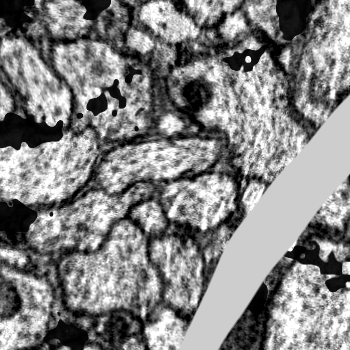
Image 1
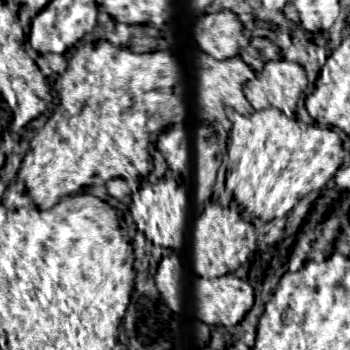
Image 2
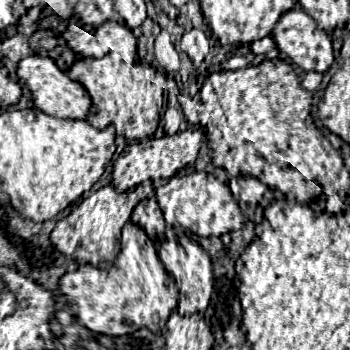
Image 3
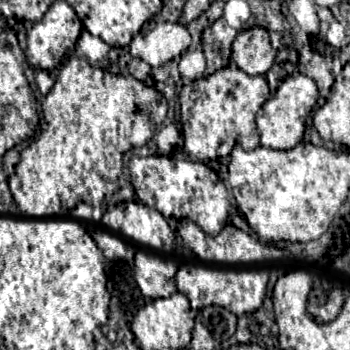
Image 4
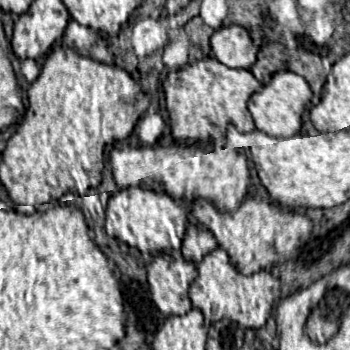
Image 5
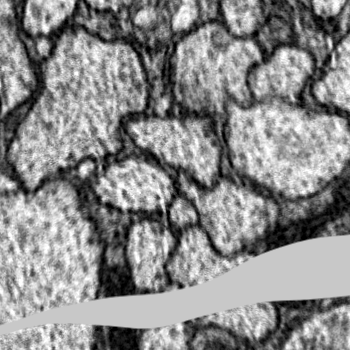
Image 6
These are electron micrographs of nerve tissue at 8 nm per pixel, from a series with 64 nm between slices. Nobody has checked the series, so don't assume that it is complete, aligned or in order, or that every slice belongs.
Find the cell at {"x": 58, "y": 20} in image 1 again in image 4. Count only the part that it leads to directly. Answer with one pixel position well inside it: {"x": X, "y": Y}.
{"x": 252, "y": 52}

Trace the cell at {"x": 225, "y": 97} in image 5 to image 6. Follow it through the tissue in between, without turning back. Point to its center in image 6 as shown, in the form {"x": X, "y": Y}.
{"x": 207, "y": 62}

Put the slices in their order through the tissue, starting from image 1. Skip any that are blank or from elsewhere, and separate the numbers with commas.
1, 4, 5, 3, 6, 2

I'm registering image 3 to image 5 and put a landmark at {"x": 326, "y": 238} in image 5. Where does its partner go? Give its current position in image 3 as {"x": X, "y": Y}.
{"x": 28, "y": 249}

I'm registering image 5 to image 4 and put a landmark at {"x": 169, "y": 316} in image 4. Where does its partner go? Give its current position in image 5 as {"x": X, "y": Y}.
{"x": 185, "y": 333}

